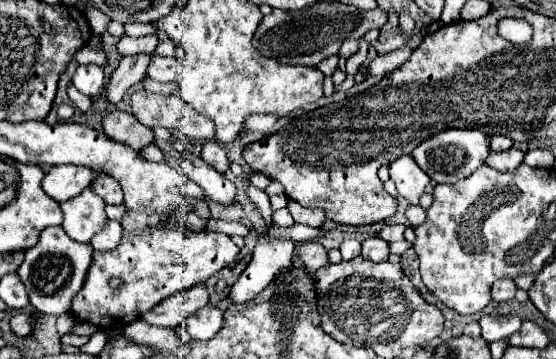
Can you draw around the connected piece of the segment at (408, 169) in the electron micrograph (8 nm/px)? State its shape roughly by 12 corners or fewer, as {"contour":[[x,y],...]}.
{"contour":[[411,155],[397,157],[391,179],[413,205],[429,185],[429,177]]}

